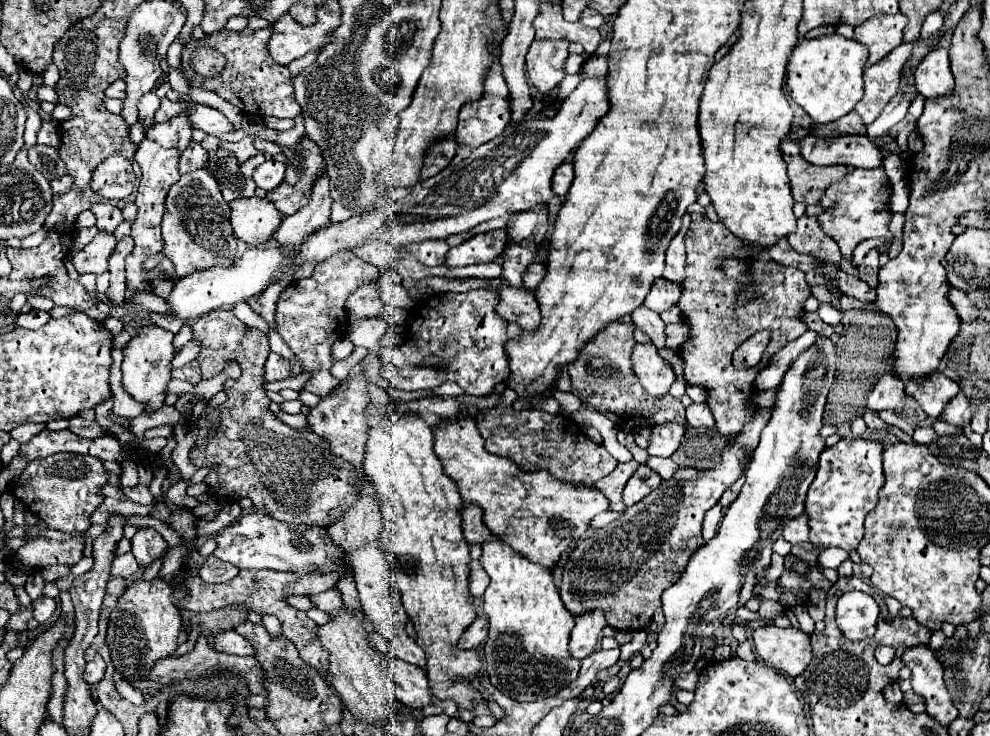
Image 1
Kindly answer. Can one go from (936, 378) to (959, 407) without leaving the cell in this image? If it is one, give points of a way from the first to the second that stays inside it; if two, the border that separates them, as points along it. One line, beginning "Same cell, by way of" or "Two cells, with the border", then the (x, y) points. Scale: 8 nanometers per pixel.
Two cells, with the border (942, 418), (947, 403), (949, 403), (951, 399), (954, 399), (959, 394), (960, 390)

